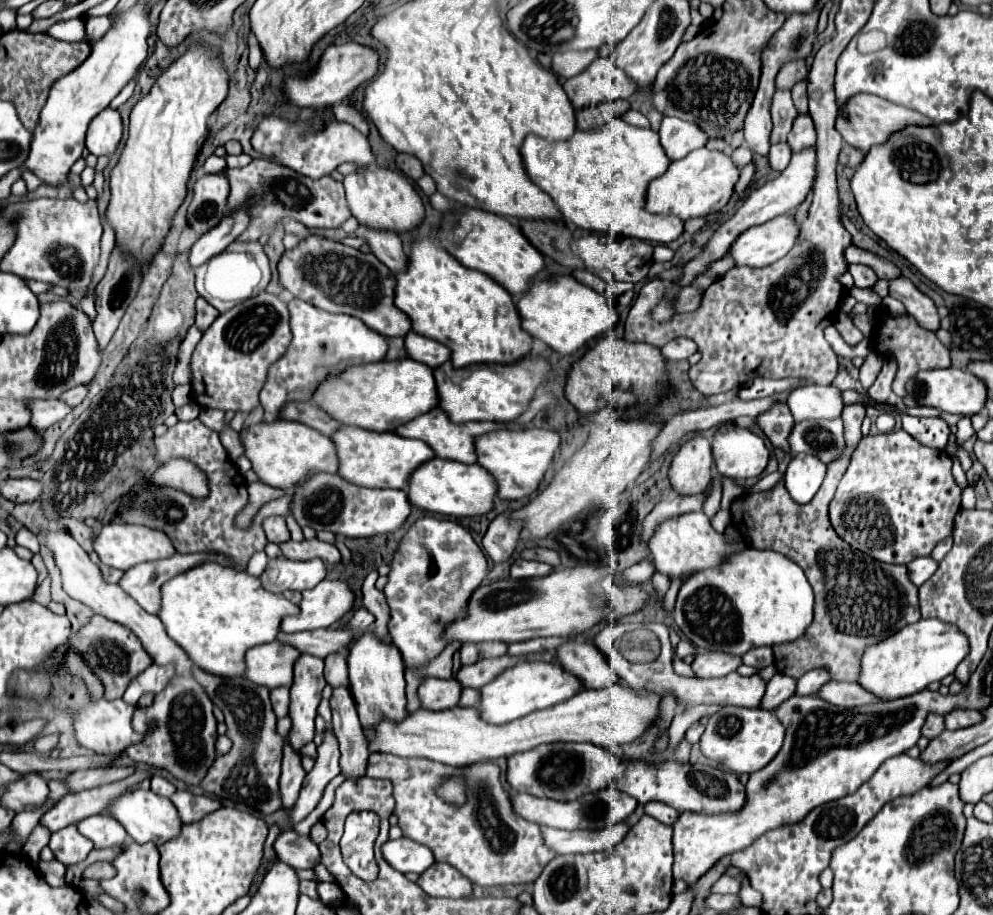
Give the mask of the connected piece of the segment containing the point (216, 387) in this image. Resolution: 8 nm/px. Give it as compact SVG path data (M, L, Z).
M267 291L245 299L237 307L221 313L203 333L191 355L191 389L195 403L221 411L251 413L259 405L259 391L267 369L281 357L291 341L287 303Z

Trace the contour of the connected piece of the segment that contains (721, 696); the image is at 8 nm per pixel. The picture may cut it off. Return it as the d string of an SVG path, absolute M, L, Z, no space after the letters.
M615 623L605 627L595 637L595 645L601 649L613 671L627 687L635 689L639 695L673 695L681 713L697 705L761 707L761 699L765 695L765 681L759 675L741 677L739 673L729 673L719 679L693 679L677 675L671 667L673 647L669 641L669 631L663 623Z

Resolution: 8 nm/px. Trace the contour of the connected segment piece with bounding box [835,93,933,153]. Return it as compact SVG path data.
M857 93L853 95L839 111L835 127L841 133L843 141L861 149L863 153L869 151L871 145L877 145L881 141L885 141L885 137L889 137L889 133L893 133L893 129L903 129L905 125L933 125L933 121L927 121L927 117L921 117L921 113L905 109L901 105L889 103L877 95L869 95L869 93Z

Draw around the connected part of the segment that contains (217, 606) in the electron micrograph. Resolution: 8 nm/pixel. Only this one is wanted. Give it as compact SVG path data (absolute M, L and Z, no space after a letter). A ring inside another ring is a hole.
M213 561L187 569L161 585L159 617L169 637L197 661L197 667L221 677L243 675L245 651L275 641L281 619L291 613L297 613L297 605L265 591L257 577L233 573Z

